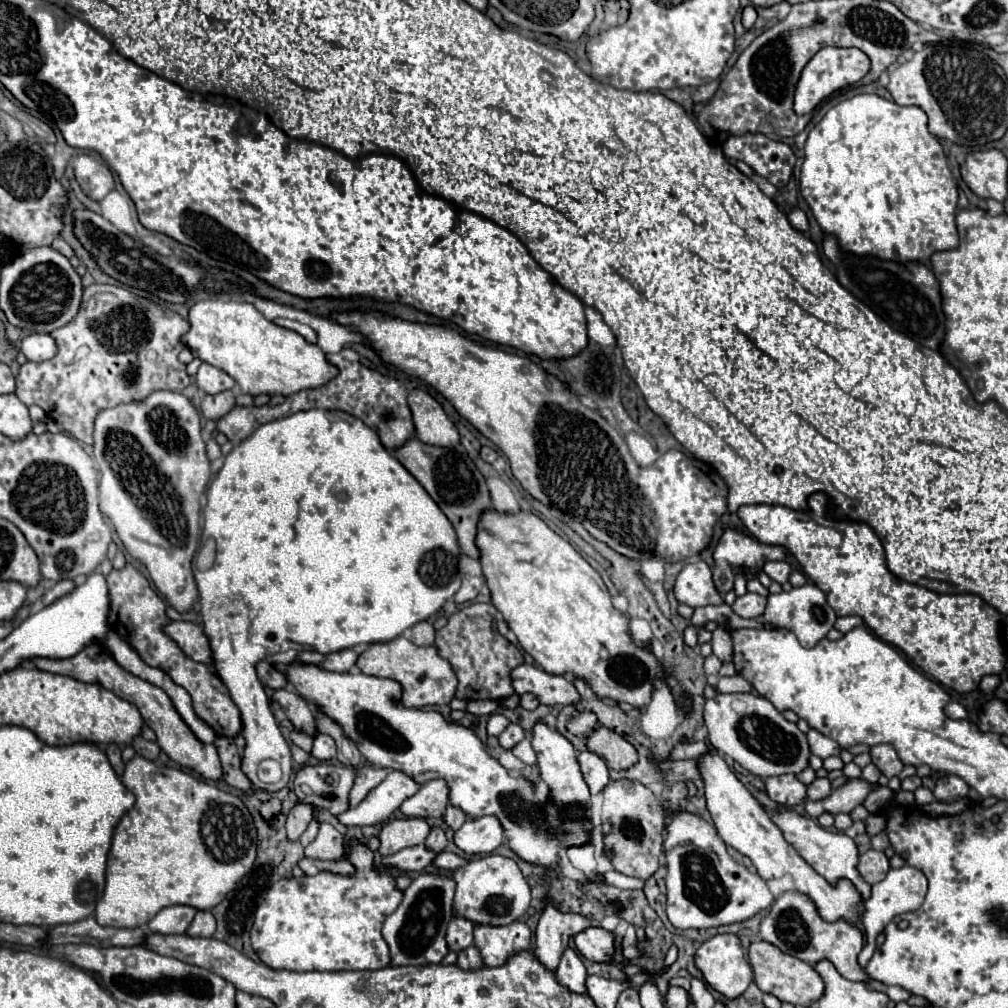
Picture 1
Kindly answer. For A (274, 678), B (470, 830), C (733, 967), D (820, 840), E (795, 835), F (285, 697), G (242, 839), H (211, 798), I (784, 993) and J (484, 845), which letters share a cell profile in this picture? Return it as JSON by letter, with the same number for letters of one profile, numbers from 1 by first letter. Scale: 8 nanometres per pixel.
{"A":1,"B":2,"C":3,"D":4,"E":4,"F":5,"G":6,"H":6,"I":7,"J":2}

